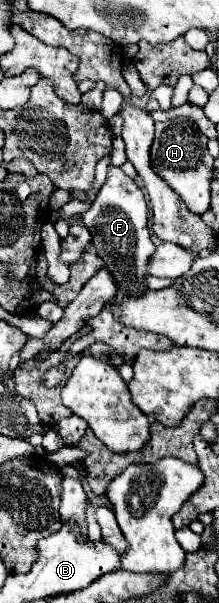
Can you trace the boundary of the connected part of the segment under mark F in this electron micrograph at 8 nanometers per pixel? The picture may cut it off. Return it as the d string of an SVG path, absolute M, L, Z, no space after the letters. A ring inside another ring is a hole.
M109 167L107 181L91 207L81 215L83 225L91 231L93 247L103 259L107 271L113 275L117 289L125 297L141 297L149 291L147 269L155 253L151 233L147 229L147 203L143 191L119 167Z

